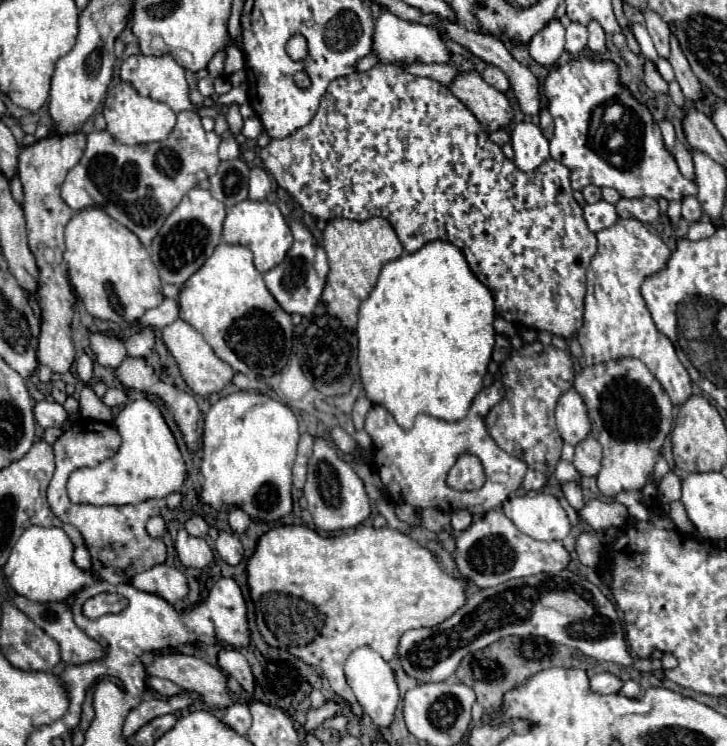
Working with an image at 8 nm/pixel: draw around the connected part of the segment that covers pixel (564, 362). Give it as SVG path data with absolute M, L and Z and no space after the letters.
M539 341L525 343L523 349L513 351L511 357L501 365L501 373L505 397L485 417L489 435L503 451L525 461L531 469L553 475L563 447L563 439L555 427L555 407L557 399L569 387L573 387L575 379L569 353L553 345L545 347Z

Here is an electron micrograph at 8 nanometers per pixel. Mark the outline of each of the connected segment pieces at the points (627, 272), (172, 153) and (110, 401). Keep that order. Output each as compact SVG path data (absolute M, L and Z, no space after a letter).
M619 219L613 227L595 233L599 245L587 269L587 295L583 327L577 331L587 365L597 365L619 357L637 357L659 379L673 405L681 405L691 395L691 379L681 365L673 343L657 331L645 299L641 297L643 279L663 271L671 255L657 233L651 233L637 219Z
M191 111L179 113L173 133L165 141L157 141L157 143L123 145L117 139L113 139L113 135L109 131L91 131L87 135L87 147L83 153L85 167L81 163L77 163L75 169L71 169L67 173L67 179L61 185L61 197L73 211L81 211L85 207L105 209L115 221L119 221L121 225L131 229L139 237L139 241L147 247L153 241L153 237L157 235L157 231L161 229L161 225L165 223L167 215L181 203L183 195L187 195L187 191L191 191L199 181L207 179L209 175L213 175L217 171L219 143L221 143L221 137L215 131L205 131L199 115L195 115Z
M107 389L103 403L107 407L115 407L115 405L125 405L127 403L127 393L123 389Z

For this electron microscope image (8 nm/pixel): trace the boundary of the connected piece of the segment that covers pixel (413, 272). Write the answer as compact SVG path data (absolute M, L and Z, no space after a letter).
M431 241L427 245L423 245L419 251L415 253L405 253L395 261L389 261L383 265L377 287L371 291L371 295L361 303L359 309L359 325L357 325L357 337L359 337L359 369L361 369L361 381L365 387L367 397L373 403L385 405L395 421L403 427L403 429L411 429L413 421L419 413L443 419L443 421L459 421L467 415L475 395L481 391L483 387L483 377L487 373L487 365L491 361L491 353L493 353L493 345L495 345L495 329L493 329L493 321L495 321L495 301L491 291L475 277L475 273L471 271L465 255L459 251L459 247L455 247L449 241Z

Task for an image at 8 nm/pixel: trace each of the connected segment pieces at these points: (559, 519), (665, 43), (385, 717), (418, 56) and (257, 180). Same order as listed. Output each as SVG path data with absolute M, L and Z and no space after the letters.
M537 493L513 497L503 505L503 513L521 533L539 541L559 541L571 531L567 513L553 495Z
M643 9L641 11L645 17L645 27L655 43L655 49L661 57L669 57L669 25L663 21L663 17L657 11L651 9Z
M359 647L349 655L349 659L345 663L345 677L347 677L349 687L355 693L357 701L361 703L363 711L371 717L371 721L377 727L387 729L395 719L395 709L399 703L399 689L397 689L397 683L395 683L395 677L393 677L389 663L385 663L381 659L381 655L375 653L373 649Z
M383 11L381 17L375 23L375 39L373 39L373 53L383 61L383 63L393 63L399 65L401 61L413 63L413 61L423 61L423 63L449 63L451 51L447 49L445 41L441 39L439 31L435 27L427 27L423 23L413 23L405 21L391 11Z
M253 167L251 169L251 179L249 179L249 199L253 201L261 201L267 197L267 193L271 191L271 177L265 169L261 167Z

